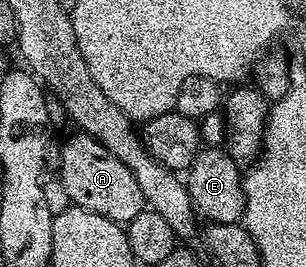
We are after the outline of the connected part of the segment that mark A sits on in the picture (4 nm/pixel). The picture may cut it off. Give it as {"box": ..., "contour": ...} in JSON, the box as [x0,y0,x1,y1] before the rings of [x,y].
{"box":[59,133,146,225],"contour":[[[73,133],[62,145],[59,178],[63,189],[67,189],[67,197],[72,206],[99,213],[122,225],[128,225],[146,206],[139,181],[135,181],[131,169],[127,169],[127,165],[123,165],[115,153],[84,133]]]}

